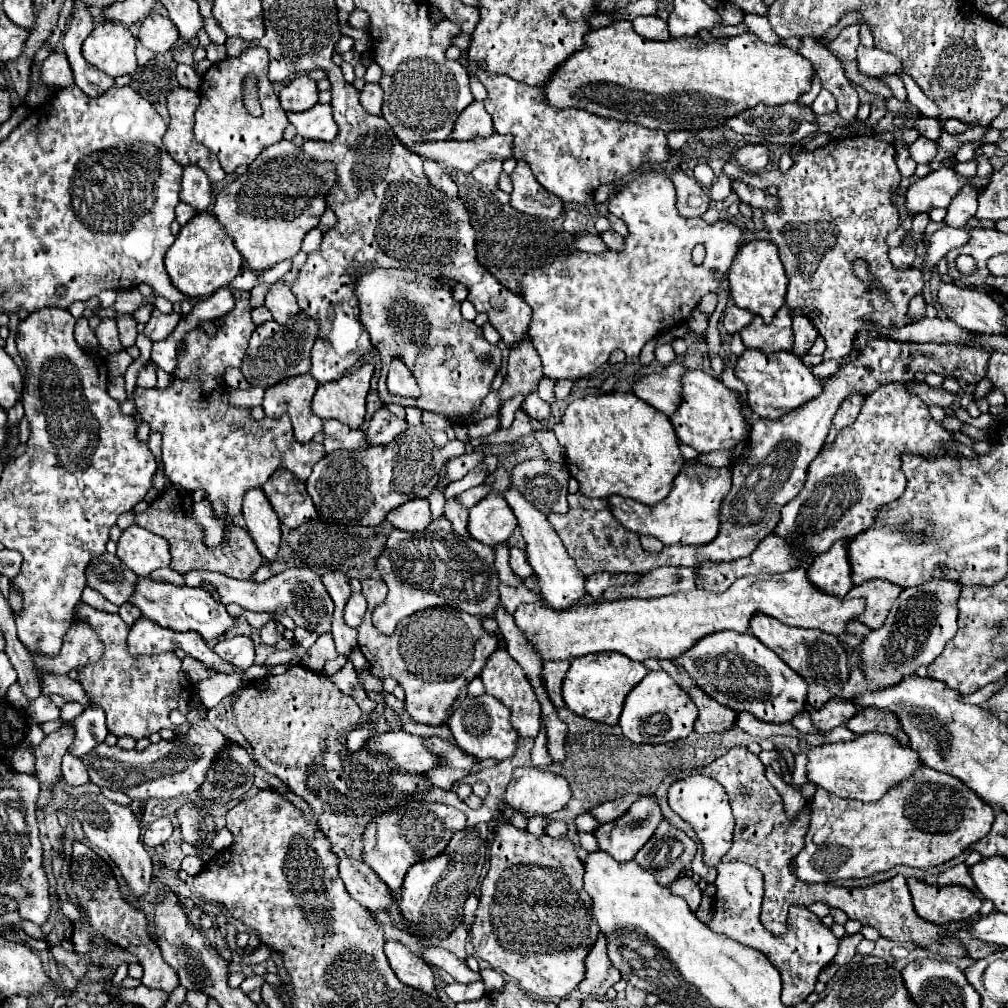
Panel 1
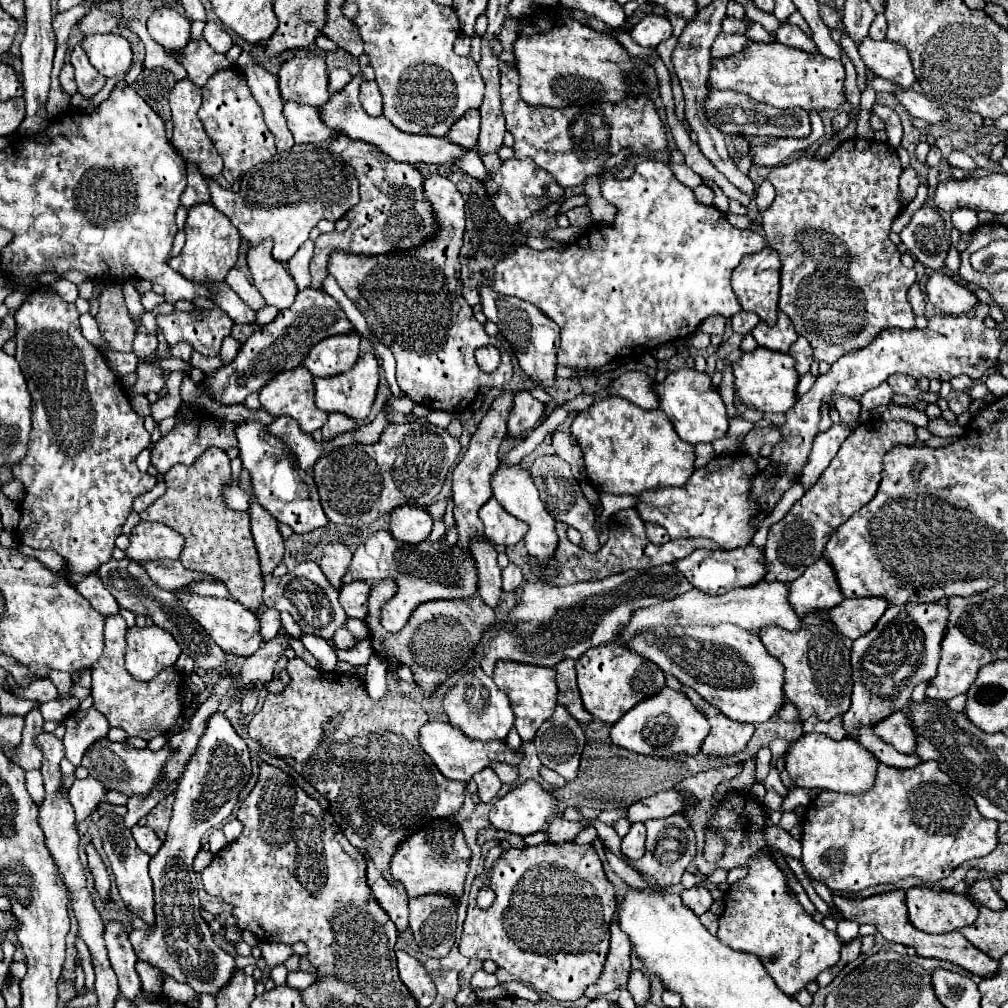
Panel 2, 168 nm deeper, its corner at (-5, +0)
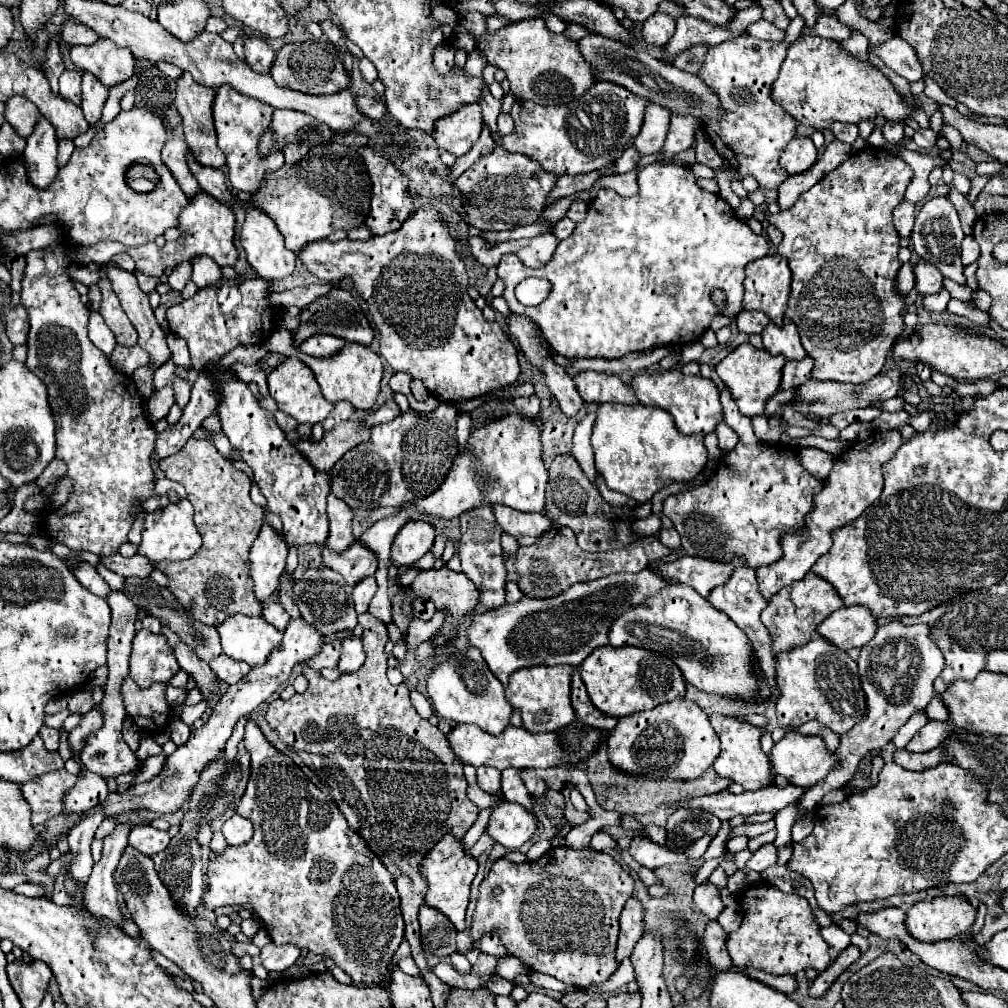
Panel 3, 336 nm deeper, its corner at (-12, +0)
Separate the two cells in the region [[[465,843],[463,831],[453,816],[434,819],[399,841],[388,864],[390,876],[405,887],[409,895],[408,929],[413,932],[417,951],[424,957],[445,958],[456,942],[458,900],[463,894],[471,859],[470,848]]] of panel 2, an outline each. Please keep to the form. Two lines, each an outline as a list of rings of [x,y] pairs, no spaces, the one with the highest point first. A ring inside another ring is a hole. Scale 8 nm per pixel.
[[[453,816],[431,820],[396,845],[395,853],[392,853],[388,864],[390,876],[405,887],[409,899],[441,893],[459,900],[463,894],[463,883],[471,859],[470,848],[465,843],[463,831]]]
[[[425,894],[411,898],[408,902],[408,929],[413,932],[417,943],[417,951],[424,957],[441,959],[447,957],[453,949],[455,940],[455,927],[457,926],[458,900],[447,894]]]

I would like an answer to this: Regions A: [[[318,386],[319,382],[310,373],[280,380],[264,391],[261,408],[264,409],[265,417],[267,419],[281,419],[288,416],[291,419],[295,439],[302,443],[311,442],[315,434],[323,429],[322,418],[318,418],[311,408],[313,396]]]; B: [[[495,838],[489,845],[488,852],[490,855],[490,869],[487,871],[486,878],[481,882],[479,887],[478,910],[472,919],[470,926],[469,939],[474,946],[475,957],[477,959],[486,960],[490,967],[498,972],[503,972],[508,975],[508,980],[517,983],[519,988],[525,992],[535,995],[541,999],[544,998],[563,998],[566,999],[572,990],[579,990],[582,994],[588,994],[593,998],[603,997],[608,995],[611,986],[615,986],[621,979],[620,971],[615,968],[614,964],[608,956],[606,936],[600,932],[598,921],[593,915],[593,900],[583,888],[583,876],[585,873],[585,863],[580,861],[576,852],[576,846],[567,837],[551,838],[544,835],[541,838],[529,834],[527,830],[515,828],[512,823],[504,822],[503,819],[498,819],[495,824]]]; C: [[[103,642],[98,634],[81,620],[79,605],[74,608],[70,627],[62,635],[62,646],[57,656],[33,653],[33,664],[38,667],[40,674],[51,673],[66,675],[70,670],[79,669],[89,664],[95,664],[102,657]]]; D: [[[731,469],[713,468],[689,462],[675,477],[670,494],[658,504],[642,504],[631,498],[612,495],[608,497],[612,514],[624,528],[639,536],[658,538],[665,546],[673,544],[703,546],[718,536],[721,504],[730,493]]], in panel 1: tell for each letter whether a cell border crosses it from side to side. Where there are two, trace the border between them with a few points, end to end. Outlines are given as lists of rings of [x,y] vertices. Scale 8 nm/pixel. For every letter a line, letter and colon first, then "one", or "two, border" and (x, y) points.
A: one
B: two, border (601, 933), (597, 936), (584, 958), (585, 972), (583, 978), (577, 984), (577, 988)
C: one
D: one

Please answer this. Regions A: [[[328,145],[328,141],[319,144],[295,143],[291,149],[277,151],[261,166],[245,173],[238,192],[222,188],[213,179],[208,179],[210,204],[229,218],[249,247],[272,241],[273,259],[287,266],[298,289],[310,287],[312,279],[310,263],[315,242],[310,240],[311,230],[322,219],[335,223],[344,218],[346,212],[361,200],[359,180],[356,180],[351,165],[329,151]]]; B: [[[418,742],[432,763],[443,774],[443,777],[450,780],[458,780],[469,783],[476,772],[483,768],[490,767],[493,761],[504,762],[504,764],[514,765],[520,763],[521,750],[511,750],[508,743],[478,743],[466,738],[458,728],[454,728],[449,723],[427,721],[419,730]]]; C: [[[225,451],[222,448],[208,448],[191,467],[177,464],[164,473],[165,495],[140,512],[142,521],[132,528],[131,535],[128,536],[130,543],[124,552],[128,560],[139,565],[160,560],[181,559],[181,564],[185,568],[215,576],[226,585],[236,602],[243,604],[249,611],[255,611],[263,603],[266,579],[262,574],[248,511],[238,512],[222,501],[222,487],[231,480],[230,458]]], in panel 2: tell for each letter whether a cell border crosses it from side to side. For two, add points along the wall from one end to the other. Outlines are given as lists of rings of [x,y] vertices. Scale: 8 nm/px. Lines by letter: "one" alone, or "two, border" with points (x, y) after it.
A: two, border (309, 238), (299, 247), (286, 264)
B: one
C: two, border (142, 521), (159, 521), (177, 531), (183, 537), (180, 558)

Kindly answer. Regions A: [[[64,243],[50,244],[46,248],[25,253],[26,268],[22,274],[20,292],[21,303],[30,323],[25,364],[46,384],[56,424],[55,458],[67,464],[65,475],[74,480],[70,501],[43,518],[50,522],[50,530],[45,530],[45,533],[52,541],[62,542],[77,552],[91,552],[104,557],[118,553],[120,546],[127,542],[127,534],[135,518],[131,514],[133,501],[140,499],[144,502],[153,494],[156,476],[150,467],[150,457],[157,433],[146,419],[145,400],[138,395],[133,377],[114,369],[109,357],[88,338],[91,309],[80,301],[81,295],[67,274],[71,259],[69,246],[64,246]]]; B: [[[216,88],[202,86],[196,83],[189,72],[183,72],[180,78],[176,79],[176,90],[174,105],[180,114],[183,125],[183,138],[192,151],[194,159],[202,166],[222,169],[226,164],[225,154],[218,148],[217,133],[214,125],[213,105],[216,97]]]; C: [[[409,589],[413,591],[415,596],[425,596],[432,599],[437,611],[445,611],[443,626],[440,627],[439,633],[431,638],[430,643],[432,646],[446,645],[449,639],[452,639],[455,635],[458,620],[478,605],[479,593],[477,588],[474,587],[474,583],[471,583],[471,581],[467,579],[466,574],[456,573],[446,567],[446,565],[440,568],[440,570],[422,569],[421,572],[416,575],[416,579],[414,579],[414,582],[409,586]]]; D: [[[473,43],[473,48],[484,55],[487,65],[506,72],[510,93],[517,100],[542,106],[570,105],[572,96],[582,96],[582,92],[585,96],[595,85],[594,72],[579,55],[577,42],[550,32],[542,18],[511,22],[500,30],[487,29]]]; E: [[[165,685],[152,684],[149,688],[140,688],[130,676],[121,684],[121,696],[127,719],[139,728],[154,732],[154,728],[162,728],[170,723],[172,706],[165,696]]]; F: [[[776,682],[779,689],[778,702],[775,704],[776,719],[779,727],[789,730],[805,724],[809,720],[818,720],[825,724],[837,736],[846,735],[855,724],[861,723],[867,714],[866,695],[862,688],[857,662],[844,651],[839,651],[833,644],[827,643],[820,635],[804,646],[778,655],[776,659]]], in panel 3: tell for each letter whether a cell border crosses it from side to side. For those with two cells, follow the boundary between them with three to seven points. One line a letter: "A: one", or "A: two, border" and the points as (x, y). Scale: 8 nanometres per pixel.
A: one
B: one
C: one
D: one
E: one
F: one

